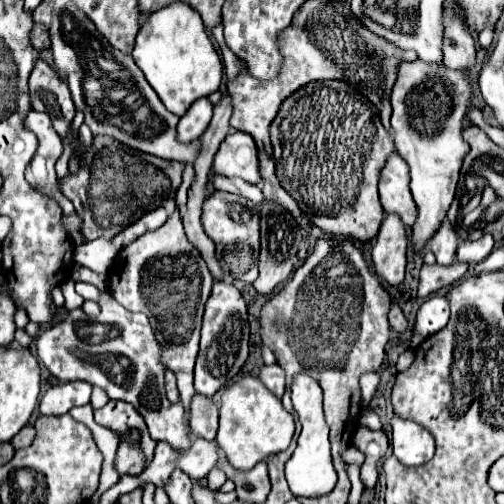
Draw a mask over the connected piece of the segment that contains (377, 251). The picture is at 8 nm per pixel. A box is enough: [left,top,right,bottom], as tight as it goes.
[372,213,408,285]

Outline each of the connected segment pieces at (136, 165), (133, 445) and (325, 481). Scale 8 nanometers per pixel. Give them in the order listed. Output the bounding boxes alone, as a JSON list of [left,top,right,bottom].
[[58,135,184,241],[116,429,146,475],[286,373,336,497]]

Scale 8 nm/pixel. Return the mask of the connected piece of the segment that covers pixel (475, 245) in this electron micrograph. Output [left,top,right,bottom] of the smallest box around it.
[456,235,494,265]

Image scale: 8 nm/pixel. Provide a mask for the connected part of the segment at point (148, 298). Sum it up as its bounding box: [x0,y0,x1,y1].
[108,209,214,411]

